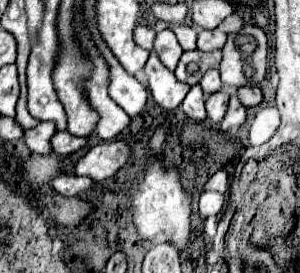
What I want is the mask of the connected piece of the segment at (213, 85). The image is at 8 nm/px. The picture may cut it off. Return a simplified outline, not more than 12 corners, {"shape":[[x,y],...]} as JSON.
{"shape":[[210,71],[200,79],[204,95],[222,89],[220,73]]}

